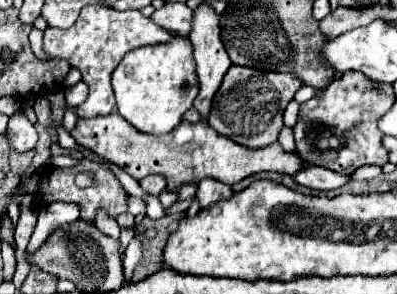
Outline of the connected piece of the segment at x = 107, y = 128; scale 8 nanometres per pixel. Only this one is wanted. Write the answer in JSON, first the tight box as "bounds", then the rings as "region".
{"bounds":[72,113,304,191],"region":[[[112,113],[94,119],[80,119],[72,131],[72,137],[82,147],[120,165],[136,181],[144,179],[146,175],[162,175],[166,179],[168,191],[178,191],[182,185],[198,183],[204,177],[212,177],[226,185],[234,185],[260,171],[296,175],[304,167],[300,155],[286,153],[278,143],[272,143],[264,149],[244,149],[242,145],[236,145],[234,141],[228,141],[228,137],[216,133],[206,121],[198,121],[198,123],[180,121],[180,125],[172,129],[172,133],[156,137],[132,129],[132,125],[124,121],[124,117]]]}

